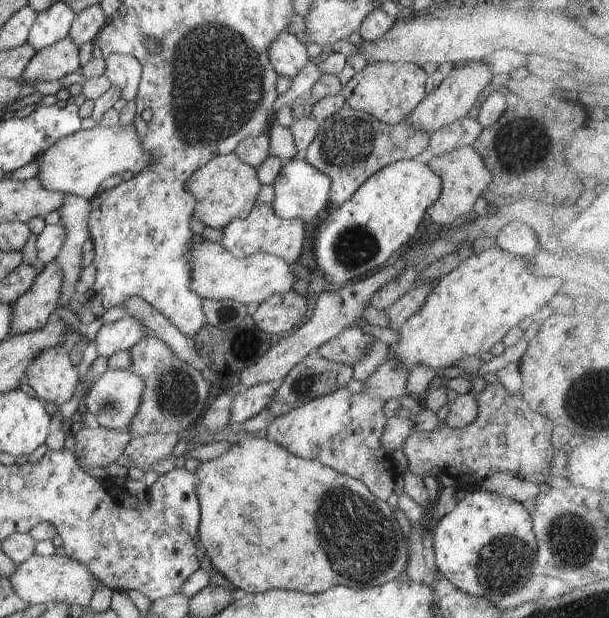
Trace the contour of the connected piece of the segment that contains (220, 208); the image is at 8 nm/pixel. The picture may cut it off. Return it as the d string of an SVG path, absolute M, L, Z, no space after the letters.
M234 152L211 159L207 165L197 169L185 183L187 192L197 199L194 218L199 219L205 227L217 230L223 230L233 219L248 217L256 205L261 188L257 169L241 161Z

